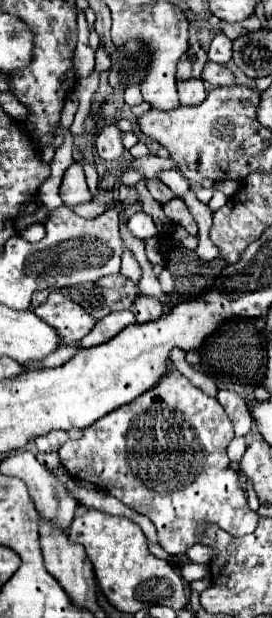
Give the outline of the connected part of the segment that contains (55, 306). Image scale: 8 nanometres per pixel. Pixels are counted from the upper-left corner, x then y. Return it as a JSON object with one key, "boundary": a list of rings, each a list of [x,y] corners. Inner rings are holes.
{"boundary":[[[52,290],[48,300],[34,308],[34,314],[58,330],[62,346],[82,340],[96,324],[96,320],[80,304],[74,304],[64,290]]]}

